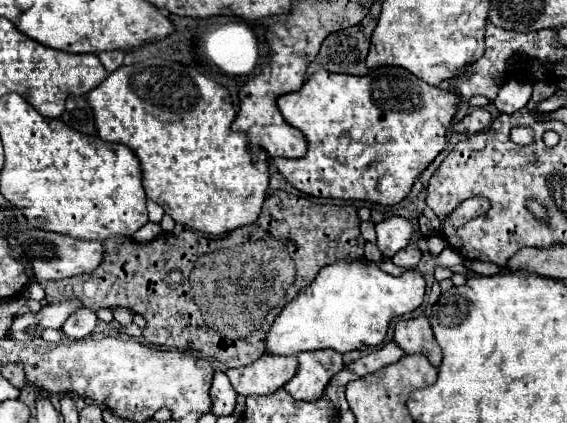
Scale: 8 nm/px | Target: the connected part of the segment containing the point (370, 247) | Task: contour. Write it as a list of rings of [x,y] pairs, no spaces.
[[[367,242],[365,244],[365,258],[369,260],[369,262],[375,262],[375,264],[379,264],[381,268],[383,268],[383,262],[387,260],[381,252],[379,252],[379,248],[375,246],[375,244],[371,244],[371,242]]]

